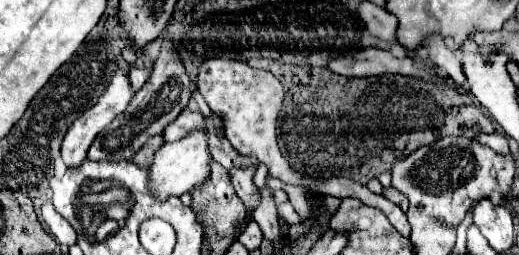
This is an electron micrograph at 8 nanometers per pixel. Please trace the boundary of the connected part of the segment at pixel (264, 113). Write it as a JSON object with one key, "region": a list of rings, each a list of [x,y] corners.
{"region":[[[211,57],[205,59],[199,68],[197,87],[200,89],[201,95],[204,95],[206,103],[210,105],[210,109],[224,117],[226,137],[234,145],[234,149],[240,151],[242,155],[250,155],[256,161],[266,163],[272,177],[278,177],[280,181],[292,183],[292,185],[306,185],[310,189],[316,189],[320,193],[340,197],[340,199],[356,197],[362,203],[380,209],[384,215],[388,215],[390,223],[404,237],[410,237],[410,223],[406,219],[406,213],[400,207],[392,205],[384,195],[374,195],[364,185],[344,179],[344,177],[330,177],[330,179],[312,177],[308,173],[298,173],[288,165],[288,161],[282,157],[282,153],[276,147],[276,121],[278,121],[278,111],[282,109],[284,89],[282,89],[282,83],[270,71],[254,69],[245,61],[228,57]]]}

